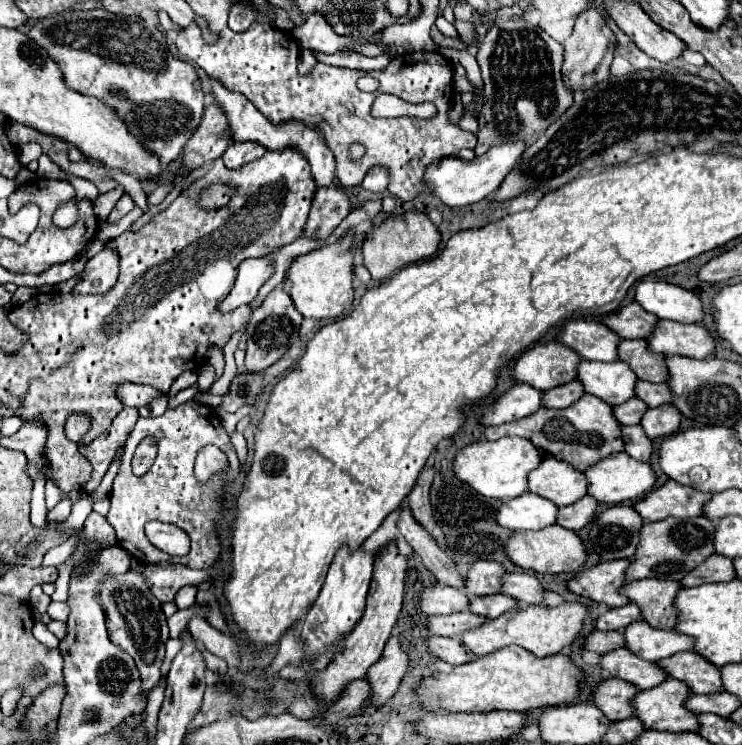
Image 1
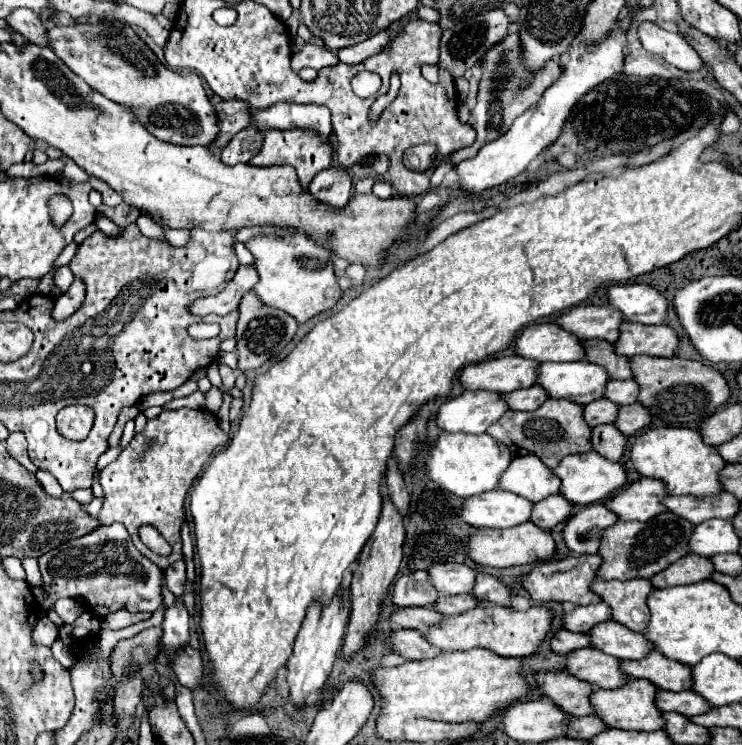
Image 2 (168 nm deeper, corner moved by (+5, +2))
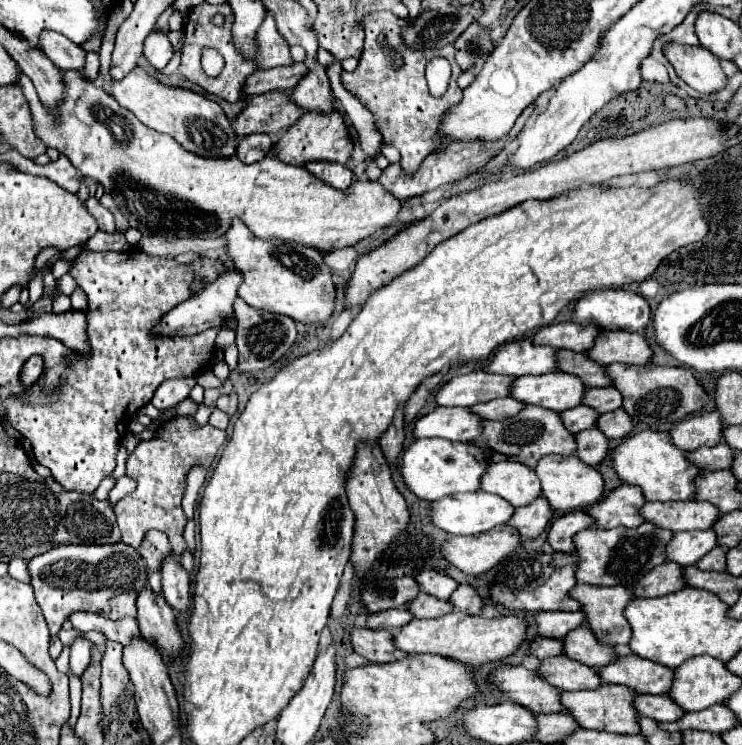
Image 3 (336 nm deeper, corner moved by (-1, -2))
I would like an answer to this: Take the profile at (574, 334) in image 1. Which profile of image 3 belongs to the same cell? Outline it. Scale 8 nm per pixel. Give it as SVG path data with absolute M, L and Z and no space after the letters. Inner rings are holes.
M530 339L512 341L496 351L492 361L484 365L484 371L510 377L542 375L554 371L554 351L550 347L534 347Z

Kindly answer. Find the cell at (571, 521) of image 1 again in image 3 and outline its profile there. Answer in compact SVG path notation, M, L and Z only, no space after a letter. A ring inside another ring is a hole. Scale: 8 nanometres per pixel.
M538 497L530 505L514 509L512 517L508 519L508 525L514 527L522 539L534 539L546 529L550 521L552 521L552 511L550 507L546 507L546 499Z

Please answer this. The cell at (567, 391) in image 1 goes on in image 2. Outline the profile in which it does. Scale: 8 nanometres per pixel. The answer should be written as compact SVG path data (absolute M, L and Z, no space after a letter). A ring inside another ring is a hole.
M540 385L512 391L512 393L506 393L504 397L508 399L510 409L516 409L516 411L536 411L546 399L550 399L550 395Z

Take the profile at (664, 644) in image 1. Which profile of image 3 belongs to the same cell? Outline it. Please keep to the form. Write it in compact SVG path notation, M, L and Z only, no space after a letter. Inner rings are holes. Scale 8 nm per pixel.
M578 627L574 631L570 631L564 639L564 655L572 661L584 663L588 667L602 667L606 663L610 663L610 659L616 659L616 651L614 647L606 647L602 643L598 643L592 635L592 631L588 631L588 627Z

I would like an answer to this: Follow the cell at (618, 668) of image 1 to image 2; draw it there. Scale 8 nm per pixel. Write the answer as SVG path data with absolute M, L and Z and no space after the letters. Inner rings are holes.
M596 647L572 651L566 659L566 671L600 689L616 689L630 681L630 677L620 669L620 659L606 655Z

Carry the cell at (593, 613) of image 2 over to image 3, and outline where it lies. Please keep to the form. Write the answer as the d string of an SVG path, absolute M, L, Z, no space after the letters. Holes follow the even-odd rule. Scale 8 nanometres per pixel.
M552 611L552 613L536 613L536 631L540 637L550 639L562 639L568 631L574 627L580 627L584 623L584 615L580 611Z

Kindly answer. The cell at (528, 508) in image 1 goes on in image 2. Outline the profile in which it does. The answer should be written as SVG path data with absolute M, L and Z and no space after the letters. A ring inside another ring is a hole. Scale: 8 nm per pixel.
M496 489L488 491L486 495L466 499L460 515L468 525L478 529L506 529L526 523L532 515L532 509L532 501L522 499L520 495L514 495L510 491Z

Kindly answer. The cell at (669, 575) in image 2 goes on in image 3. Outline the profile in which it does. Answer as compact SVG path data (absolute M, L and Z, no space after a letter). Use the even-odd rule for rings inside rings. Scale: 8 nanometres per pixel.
M662 563L660 567L654 567L654 571L648 571L634 587L634 597L662 597L666 593L674 593L686 585L682 585L680 579L682 567L676 563Z

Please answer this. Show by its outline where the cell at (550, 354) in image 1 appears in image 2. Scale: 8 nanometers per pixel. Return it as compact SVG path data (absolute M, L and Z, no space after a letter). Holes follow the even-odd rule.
M504 355L464 367L460 383L470 391L488 389L510 393L522 387L536 385L538 369L540 361L536 359L528 359L522 355Z

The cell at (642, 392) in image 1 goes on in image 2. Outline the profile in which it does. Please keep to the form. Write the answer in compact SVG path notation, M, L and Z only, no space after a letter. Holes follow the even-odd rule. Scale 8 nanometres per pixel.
M610 381L606 387L606 397L620 405L632 405L638 399L638 383L636 381Z

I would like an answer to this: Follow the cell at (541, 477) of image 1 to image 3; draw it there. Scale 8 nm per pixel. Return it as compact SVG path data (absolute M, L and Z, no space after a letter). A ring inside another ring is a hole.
M518 461L490 463L480 479L480 489L506 499L512 507L522 507L534 497L540 497L534 469L522 467Z

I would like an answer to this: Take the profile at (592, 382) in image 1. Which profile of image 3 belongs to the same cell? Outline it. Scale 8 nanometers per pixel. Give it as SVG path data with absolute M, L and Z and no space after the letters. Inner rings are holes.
M550 371L546 375L514 379L510 383L508 397L520 403L532 403L562 413L582 403L582 391L586 389L572 375L562 375L562 371Z

